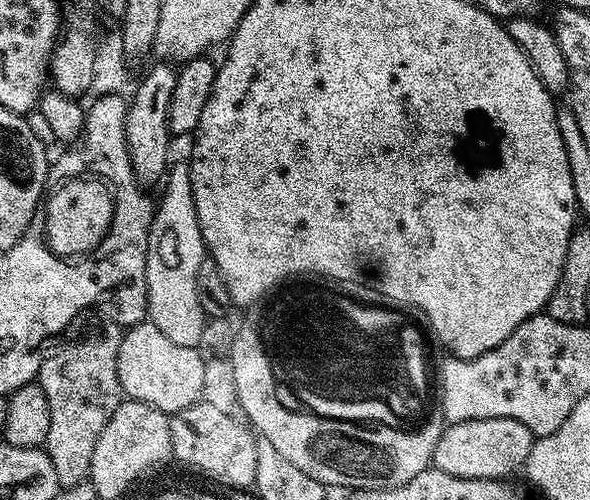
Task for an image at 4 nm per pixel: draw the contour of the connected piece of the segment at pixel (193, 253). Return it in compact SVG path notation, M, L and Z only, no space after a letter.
M177 164L169 167L168 173L164 179L164 187L166 191L162 194L162 199L159 197L156 202L154 219L152 220L152 228L150 229L150 239L148 240L148 260L146 261L146 309L148 311L149 321L156 324L156 328L160 328L160 332L164 332L164 336L168 336L168 340L173 340L175 344L184 344L185 346L197 347L198 341L202 338L202 333L206 330L208 319L206 314L200 308L200 300L196 300L196 272L200 272L200 264L203 258L207 257L206 245L202 243L202 233L200 232L200 224L196 216L196 204L194 203L194 193L192 192L192 176L189 169L182 170Z

